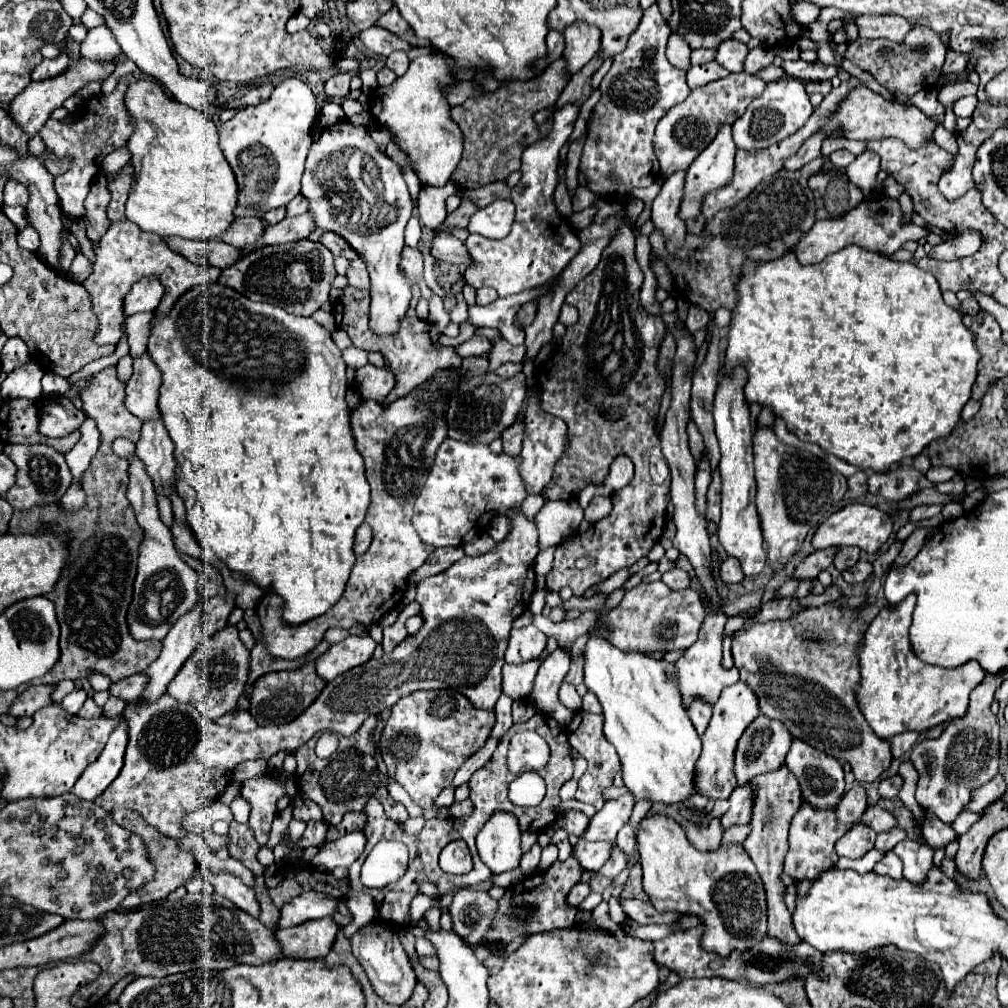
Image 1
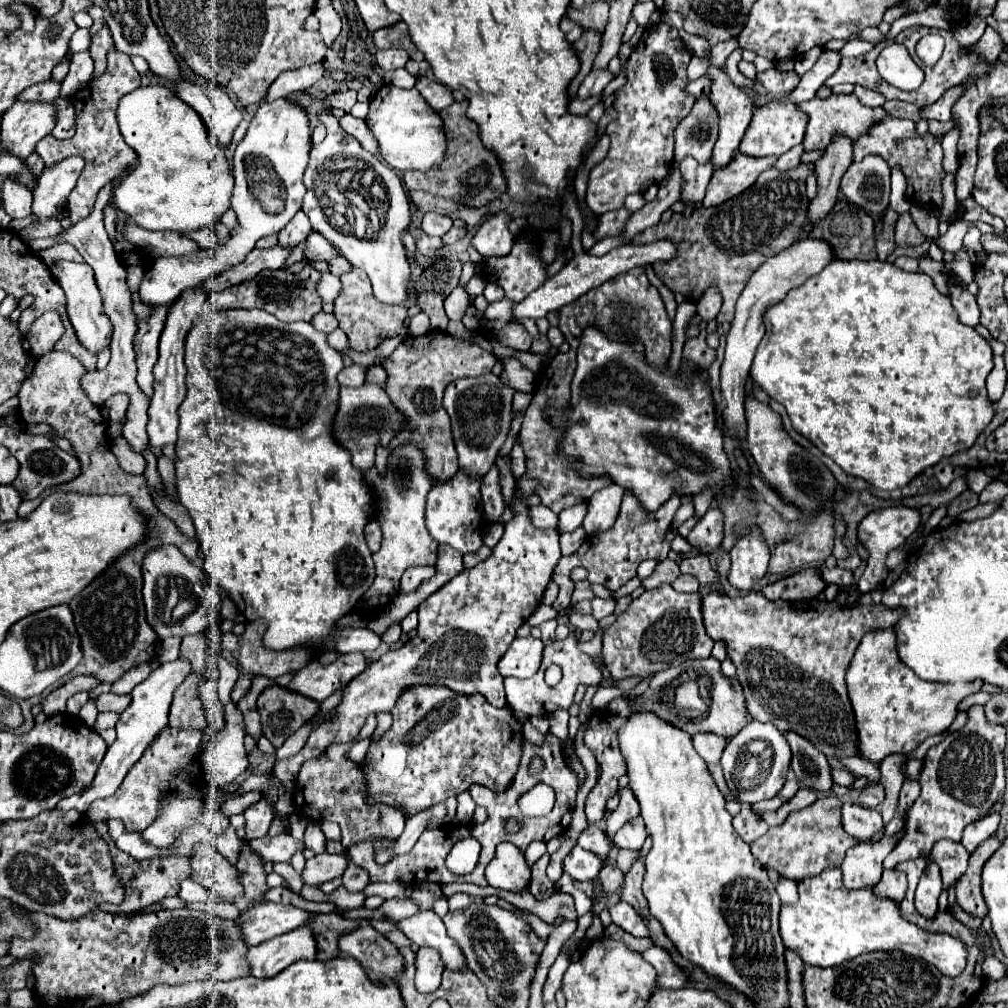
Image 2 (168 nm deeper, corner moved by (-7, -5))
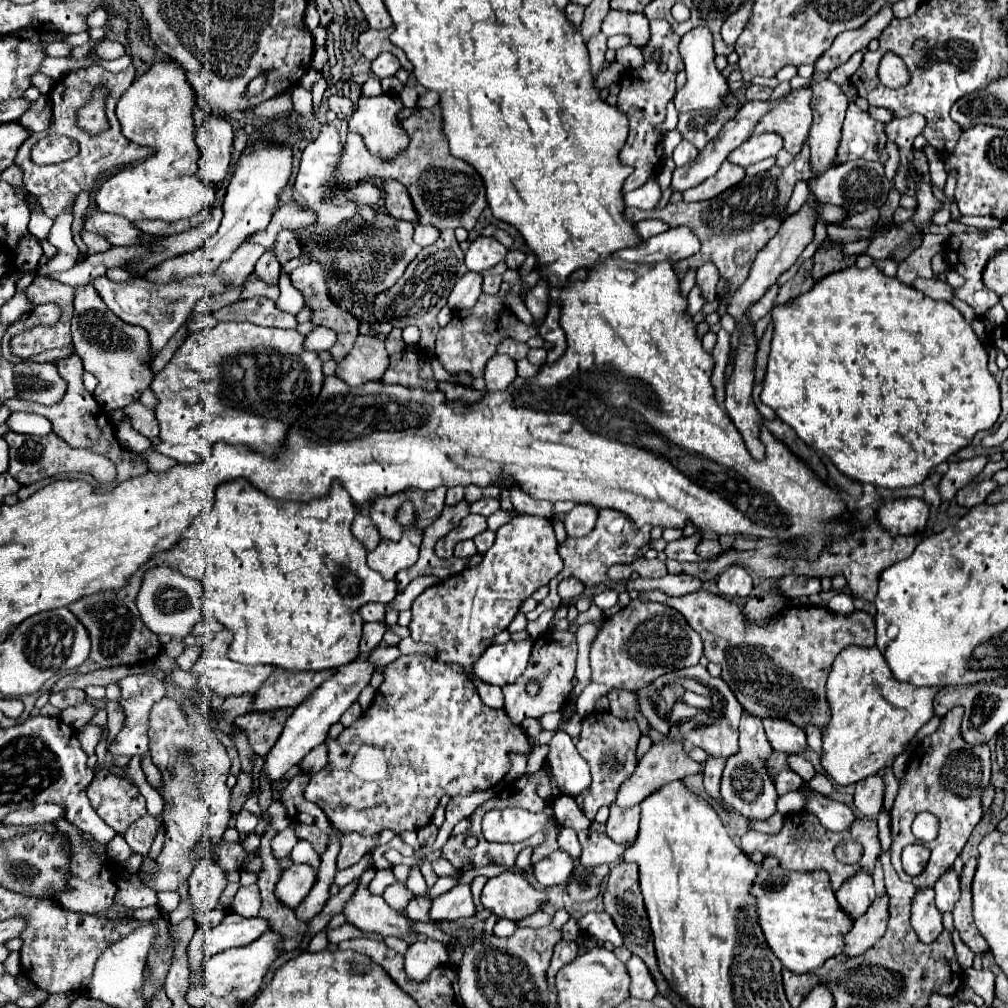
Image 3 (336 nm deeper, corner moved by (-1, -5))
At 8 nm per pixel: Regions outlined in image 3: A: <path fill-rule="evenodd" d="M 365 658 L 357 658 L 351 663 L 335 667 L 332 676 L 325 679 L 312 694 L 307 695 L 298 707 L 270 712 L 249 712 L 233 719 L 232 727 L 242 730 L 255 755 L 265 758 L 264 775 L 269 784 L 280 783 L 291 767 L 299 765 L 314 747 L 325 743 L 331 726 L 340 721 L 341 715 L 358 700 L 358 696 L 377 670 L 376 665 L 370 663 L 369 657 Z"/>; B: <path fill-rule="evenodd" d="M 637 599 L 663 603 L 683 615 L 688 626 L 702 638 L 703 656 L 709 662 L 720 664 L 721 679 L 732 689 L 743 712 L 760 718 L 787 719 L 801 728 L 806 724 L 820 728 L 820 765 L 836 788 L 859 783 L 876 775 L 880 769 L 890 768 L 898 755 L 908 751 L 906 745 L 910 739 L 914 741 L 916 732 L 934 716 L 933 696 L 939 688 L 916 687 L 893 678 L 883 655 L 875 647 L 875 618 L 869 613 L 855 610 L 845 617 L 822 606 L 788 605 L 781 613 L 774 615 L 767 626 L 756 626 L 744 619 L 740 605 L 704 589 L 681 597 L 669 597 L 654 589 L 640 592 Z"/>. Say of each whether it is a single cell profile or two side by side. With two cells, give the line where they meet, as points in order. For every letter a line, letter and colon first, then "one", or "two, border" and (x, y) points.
A: two, border (293, 708), (284, 723), (279, 737), (265, 757)
B: two, border (874, 646), (851, 645), (843, 649), (832, 661), (824, 688), (828, 719), (821, 730)

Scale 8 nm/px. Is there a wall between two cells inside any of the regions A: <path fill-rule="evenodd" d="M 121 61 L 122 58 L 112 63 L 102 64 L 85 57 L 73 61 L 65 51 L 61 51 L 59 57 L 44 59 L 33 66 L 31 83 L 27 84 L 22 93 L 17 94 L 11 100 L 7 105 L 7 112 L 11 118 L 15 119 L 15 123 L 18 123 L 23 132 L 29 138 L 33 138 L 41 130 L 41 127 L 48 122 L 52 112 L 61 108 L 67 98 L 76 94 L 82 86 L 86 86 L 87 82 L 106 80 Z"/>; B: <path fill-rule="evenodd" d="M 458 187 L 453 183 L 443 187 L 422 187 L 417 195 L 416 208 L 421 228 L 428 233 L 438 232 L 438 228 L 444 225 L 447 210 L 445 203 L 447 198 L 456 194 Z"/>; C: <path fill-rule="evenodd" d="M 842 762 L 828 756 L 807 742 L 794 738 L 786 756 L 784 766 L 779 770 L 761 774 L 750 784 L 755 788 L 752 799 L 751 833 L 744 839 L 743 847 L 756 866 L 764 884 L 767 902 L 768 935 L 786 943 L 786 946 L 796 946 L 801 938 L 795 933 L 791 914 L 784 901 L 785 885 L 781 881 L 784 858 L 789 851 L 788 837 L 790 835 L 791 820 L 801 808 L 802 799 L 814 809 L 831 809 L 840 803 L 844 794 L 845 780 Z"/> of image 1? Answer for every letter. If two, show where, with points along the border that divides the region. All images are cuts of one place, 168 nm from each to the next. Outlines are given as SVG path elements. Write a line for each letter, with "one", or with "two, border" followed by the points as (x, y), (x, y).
A: two, border (72, 60), (68, 67), (59, 75), (32, 81)
B: one
C: two, border (784, 766), (796, 778), (802, 798)

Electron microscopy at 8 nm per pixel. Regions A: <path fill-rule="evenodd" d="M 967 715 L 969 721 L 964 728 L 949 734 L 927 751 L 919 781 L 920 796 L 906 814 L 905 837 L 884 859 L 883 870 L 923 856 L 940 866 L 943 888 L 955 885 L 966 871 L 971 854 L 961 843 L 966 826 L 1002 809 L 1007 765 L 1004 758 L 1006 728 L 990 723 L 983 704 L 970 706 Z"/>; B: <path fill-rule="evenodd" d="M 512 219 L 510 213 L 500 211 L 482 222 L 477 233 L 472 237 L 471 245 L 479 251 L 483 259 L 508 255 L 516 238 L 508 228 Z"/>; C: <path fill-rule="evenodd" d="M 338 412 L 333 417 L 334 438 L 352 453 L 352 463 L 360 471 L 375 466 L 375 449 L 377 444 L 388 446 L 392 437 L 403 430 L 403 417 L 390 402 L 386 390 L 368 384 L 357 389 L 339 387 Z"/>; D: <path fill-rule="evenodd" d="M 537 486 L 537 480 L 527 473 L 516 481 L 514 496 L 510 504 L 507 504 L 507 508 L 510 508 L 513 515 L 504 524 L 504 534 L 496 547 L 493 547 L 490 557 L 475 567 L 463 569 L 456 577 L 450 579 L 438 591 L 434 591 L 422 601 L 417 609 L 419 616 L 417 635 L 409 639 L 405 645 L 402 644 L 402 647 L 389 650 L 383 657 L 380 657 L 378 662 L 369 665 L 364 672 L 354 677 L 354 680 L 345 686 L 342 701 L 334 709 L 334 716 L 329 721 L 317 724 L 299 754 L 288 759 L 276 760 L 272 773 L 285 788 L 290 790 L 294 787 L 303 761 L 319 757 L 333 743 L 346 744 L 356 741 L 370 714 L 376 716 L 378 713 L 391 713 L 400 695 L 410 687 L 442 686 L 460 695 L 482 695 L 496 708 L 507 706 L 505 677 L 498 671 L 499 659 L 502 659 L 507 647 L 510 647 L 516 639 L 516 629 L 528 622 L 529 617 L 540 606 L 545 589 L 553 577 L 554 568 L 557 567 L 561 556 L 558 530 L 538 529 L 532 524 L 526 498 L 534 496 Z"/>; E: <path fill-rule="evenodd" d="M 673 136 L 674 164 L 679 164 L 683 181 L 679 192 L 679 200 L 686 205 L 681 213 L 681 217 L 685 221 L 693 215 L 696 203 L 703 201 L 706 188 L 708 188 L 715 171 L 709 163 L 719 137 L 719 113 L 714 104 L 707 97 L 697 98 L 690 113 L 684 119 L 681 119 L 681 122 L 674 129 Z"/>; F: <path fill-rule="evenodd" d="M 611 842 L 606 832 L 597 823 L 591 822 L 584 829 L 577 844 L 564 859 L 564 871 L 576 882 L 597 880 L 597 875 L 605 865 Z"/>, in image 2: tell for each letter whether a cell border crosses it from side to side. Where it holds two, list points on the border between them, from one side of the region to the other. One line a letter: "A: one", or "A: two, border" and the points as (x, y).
A: two, border (960, 842), (952, 838), (940, 838), (931, 847), (930, 858)
B: one
C: one
D: one
E: two, border (678, 163), (685, 156), (692, 157), (700, 163), (708, 163)
F: two, border (576, 844), (592, 850), (604, 860)

